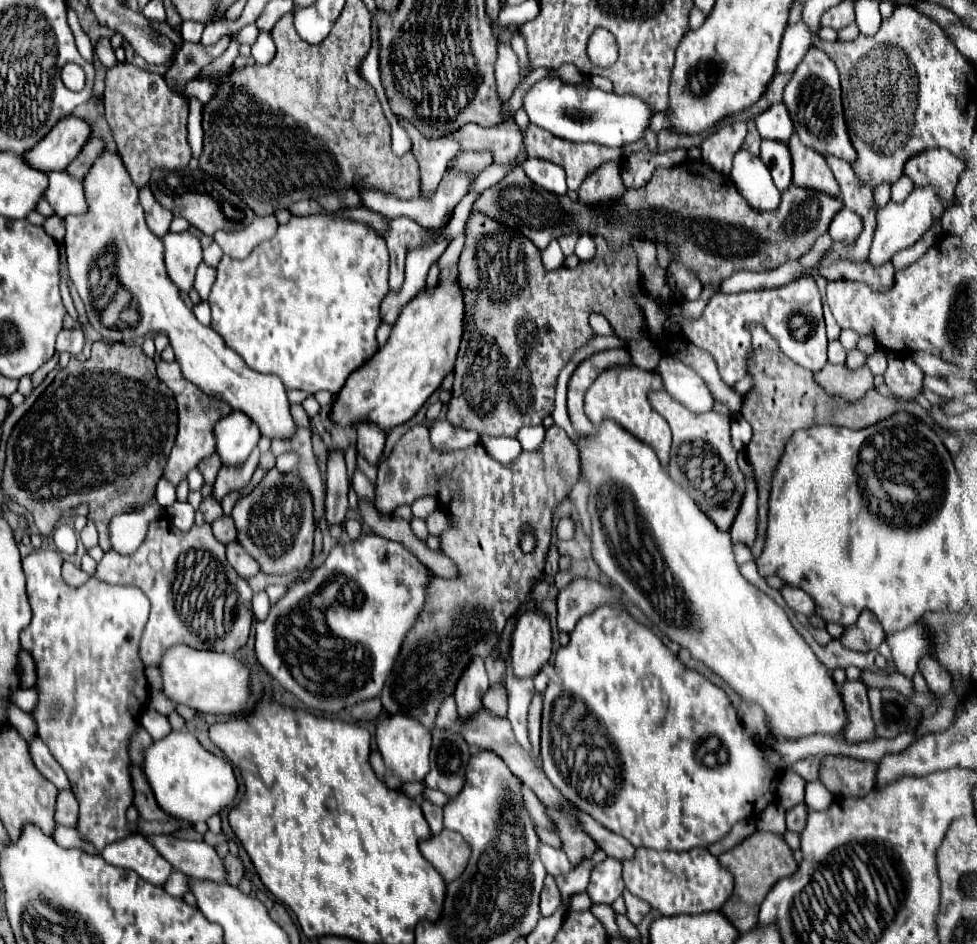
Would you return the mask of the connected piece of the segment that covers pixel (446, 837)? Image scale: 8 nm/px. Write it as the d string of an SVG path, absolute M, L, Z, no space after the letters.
M442 830L440 834L422 840L418 848L422 856L436 868L436 872L442 874L446 884L462 876L470 858L470 846L466 846L462 836L454 834L452 830Z

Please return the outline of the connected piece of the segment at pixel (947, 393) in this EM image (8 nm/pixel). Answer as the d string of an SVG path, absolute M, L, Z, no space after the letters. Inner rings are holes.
M924 374L923 387L943 397L944 402L948 402L948 400L954 396L954 392L952 392L952 388L946 384L946 380L944 380L944 378L938 378L938 376L928 376L928 374Z

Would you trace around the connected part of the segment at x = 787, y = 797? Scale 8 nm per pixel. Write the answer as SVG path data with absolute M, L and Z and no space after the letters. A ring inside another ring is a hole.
M786 770L782 774L780 786L778 786L778 804L784 810L790 810L796 804L802 804L804 802L804 786L806 786L806 782L802 776L798 776L792 770Z

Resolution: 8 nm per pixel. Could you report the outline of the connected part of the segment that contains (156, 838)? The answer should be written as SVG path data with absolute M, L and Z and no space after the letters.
M150 834L146 838L160 852L160 856L164 856L178 872L184 872L196 880L212 880L212 882L222 882L222 878L226 876L222 858L206 842L182 840L164 834L162 836Z

